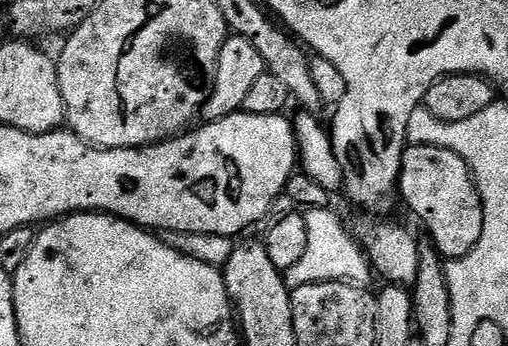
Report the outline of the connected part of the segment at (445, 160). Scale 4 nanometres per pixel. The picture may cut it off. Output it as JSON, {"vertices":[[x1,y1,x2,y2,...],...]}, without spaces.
{"vertices":[[409,145,403,162,403,197,404,193,410,211,418,213,434,233,442,258,466,257,477,247,483,235,485,208,469,164,458,153,434,145]]}

